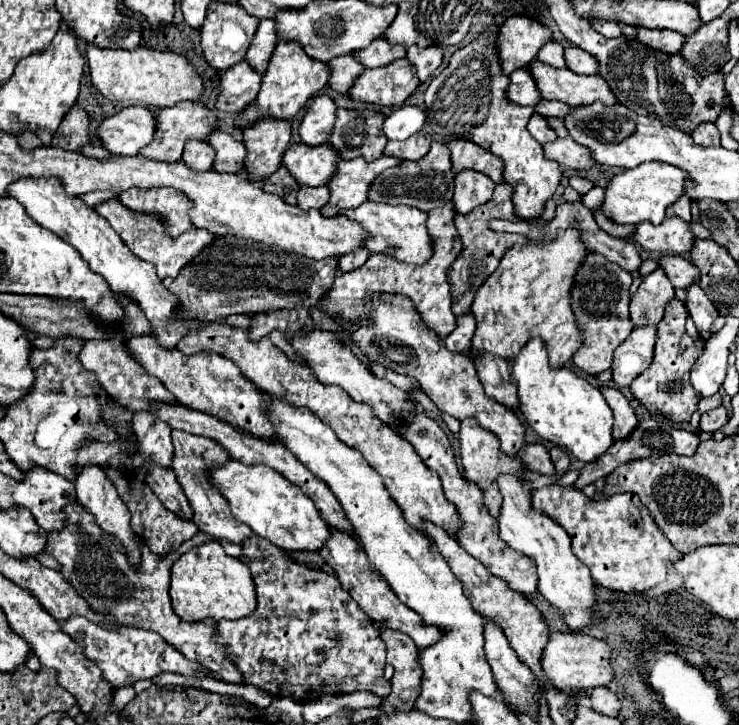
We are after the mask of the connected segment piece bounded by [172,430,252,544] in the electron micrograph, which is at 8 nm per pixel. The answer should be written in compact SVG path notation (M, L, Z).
M172 430L172 442L176 448L172 470L174 470L180 486L184 488L186 498L190 500L190 504L194 508L192 522L198 526L200 532L212 534L216 538L224 538L224 540L234 542L234 544L242 544L246 538L252 536L252 530L246 524L240 524L232 516L224 496L220 496L220 492L216 492L216 488L212 488L212 484L208 480L208 472L212 468L220 468L230 460L228 452L224 448L220 448L220 444L216 444L214 440L208 440L204 436L194 436L194 434L188 434L182 430Z

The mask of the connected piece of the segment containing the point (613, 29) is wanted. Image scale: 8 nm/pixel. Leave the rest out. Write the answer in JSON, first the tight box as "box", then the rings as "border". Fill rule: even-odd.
{"box":[594,20,622,38],"border":[[[596,20],[596,22],[594,22],[594,28],[596,28],[602,36],[608,36],[608,38],[620,38],[620,36],[622,36],[622,30],[618,28],[618,24],[612,24],[612,22]]]}

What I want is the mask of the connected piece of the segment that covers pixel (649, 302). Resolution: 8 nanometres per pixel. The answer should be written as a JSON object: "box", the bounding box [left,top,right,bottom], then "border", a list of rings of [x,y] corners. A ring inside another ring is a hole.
{"box":[630,268,674,328],"border":[[[658,268],[648,274],[630,302],[630,320],[634,328],[658,324],[664,316],[666,304],[674,298],[674,286]]]}

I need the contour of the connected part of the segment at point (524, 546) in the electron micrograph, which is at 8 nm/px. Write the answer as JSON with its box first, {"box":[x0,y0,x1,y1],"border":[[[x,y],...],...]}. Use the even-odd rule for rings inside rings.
{"box":[498,476,598,632],"border":[[[500,476],[498,478],[502,492],[502,510],[498,516],[500,538],[516,552],[522,552],[536,560],[538,568],[538,588],[540,594],[562,614],[570,632],[590,628],[598,622],[598,608],[594,596],[594,580],[590,570],[574,556],[570,548],[570,536],[566,530],[550,520],[548,516],[536,512],[530,502],[530,488],[526,482],[518,482],[516,476]]]}

